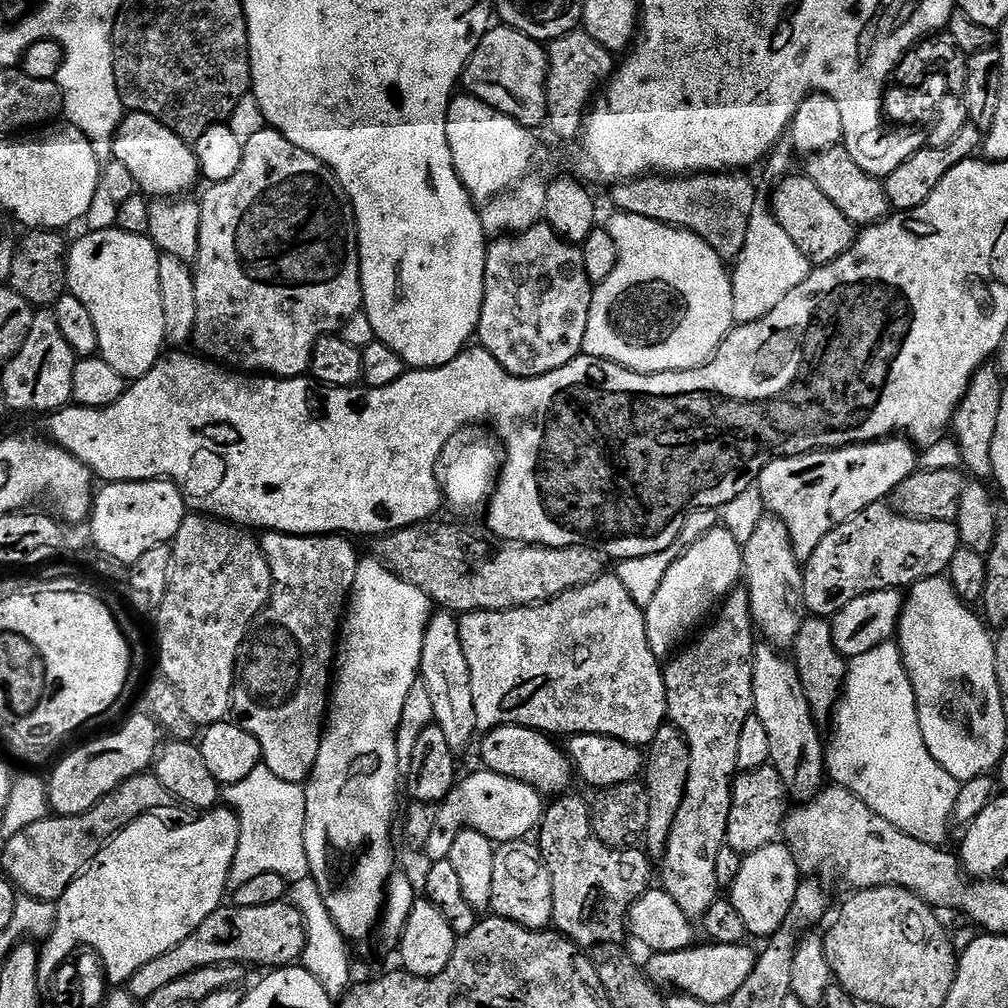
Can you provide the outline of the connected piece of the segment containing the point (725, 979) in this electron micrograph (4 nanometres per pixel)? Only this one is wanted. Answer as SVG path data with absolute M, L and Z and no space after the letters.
M700 942L686 950L651 953L647 957L648 964L646 963L648 979L657 986L669 984L672 990L690 995L705 1006L727 1005L728 999L736 993L738 986L742 986L742 982L750 978L756 965L757 953L751 952L746 945L744 942L738 944Z

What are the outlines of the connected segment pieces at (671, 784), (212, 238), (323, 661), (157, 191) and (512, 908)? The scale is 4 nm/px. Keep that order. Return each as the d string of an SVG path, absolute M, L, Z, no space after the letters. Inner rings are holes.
M666 722L658 730L658 734L654 734L652 743L646 752L646 763L642 773L642 783L647 788L650 798L650 818L646 822L646 830L642 837L643 847L649 857L663 857L668 848L670 830L674 826L678 806L682 806L689 774L690 750L686 738L671 722Z
M261 126L252 137L244 140L244 153L242 154L242 166L238 166L238 174L234 174L234 178L226 178L226 182L211 185L207 189L209 192L205 194L204 200L199 201L200 205L200 245L198 246L198 254L194 261L194 298L198 302L198 318L196 319L196 329L192 331L191 343L196 344L195 351L203 354L209 361L219 362L224 366L231 366L236 370L255 370L257 373L263 374L269 378L300 378L309 371L312 363L312 351L314 346L323 336L330 336L341 331L341 328L351 318L351 316L361 311L364 307L364 291L362 290L362 282L360 281L360 244L356 240L356 217L352 215L351 207L340 187L336 182L335 176L324 167L323 162L318 158L314 158L314 154L310 154L306 150L302 150L298 146L294 146L294 142L290 142L280 132L274 128Z
M265 531L259 541L260 551L270 566L272 597L268 607L257 616L236 665L231 715L240 727L258 738L260 758L270 774L278 774L282 782L303 785L318 758L330 699L330 673L338 651L338 633L346 612L346 601L354 586L358 555L351 544L353 541L344 534L289 536L287 532Z
M129 111L112 142L115 163L130 170L137 189L148 198L180 198L195 186L200 176L193 145L172 131L167 124L145 112Z
M528 838L506 840L497 843L495 849L491 911L527 928L547 929L552 923L552 883L539 843Z

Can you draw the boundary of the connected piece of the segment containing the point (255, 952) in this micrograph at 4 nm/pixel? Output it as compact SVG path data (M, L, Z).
M281 902L270 906L221 906L198 926L185 940L178 942L166 954L146 962L142 970L135 972L126 988L137 1001L146 1002L162 986L168 986L182 974L190 974L202 966L215 964L261 964L264 970L292 966L301 959L306 946L307 934L303 916L292 903Z

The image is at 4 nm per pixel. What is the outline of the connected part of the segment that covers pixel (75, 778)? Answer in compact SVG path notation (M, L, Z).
M151 715L132 716L117 732L112 732L109 736L100 736L97 740L92 740L89 744L84 744L81 748L76 748L56 769L52 772L52 777L47 777L48 785L48 806L57 816L77 816L86 810L90 810L103 796L110 794L119 786L123 780L128 780L131 776L137 776L140 772L147 772L153 767L161 747L162 729Z

